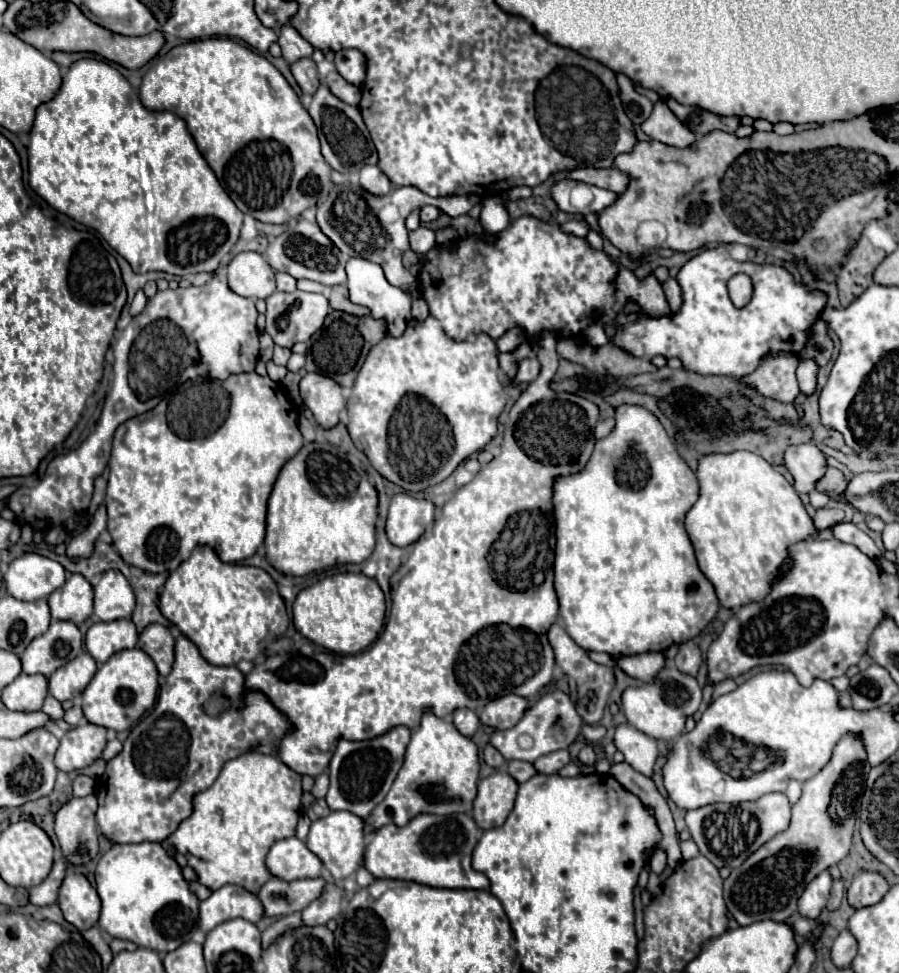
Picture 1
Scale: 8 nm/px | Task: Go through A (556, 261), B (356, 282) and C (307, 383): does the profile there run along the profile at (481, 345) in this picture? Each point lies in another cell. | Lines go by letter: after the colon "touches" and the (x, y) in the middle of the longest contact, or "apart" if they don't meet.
A: touches (455, 339)
B: touches (400, 334)
C: touches (345, 403)

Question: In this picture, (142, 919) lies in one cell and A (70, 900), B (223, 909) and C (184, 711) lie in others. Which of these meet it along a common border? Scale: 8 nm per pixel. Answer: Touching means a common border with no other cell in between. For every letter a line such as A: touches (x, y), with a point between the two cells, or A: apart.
A: touches (101, 904)
B: touches (198, 913)
C: touches (151, 841)

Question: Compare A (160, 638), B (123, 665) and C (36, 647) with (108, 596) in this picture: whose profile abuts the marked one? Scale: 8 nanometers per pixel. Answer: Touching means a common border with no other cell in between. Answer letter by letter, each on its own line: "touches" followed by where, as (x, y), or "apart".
A: apart
B: apart
C: apart

